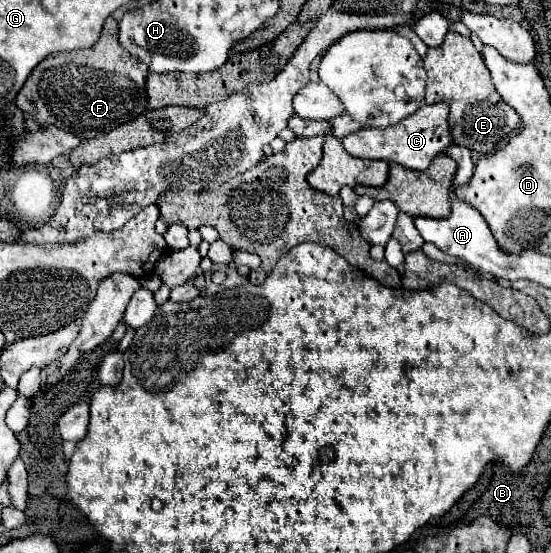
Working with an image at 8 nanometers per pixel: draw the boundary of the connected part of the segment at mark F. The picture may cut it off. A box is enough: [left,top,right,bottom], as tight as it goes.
[16,17,148,139]

